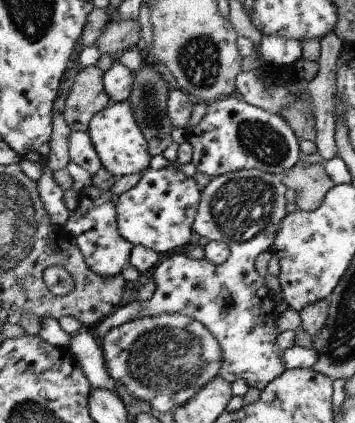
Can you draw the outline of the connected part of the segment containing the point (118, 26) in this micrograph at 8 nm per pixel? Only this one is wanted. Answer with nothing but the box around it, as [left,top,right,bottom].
[96,20,140,55]

